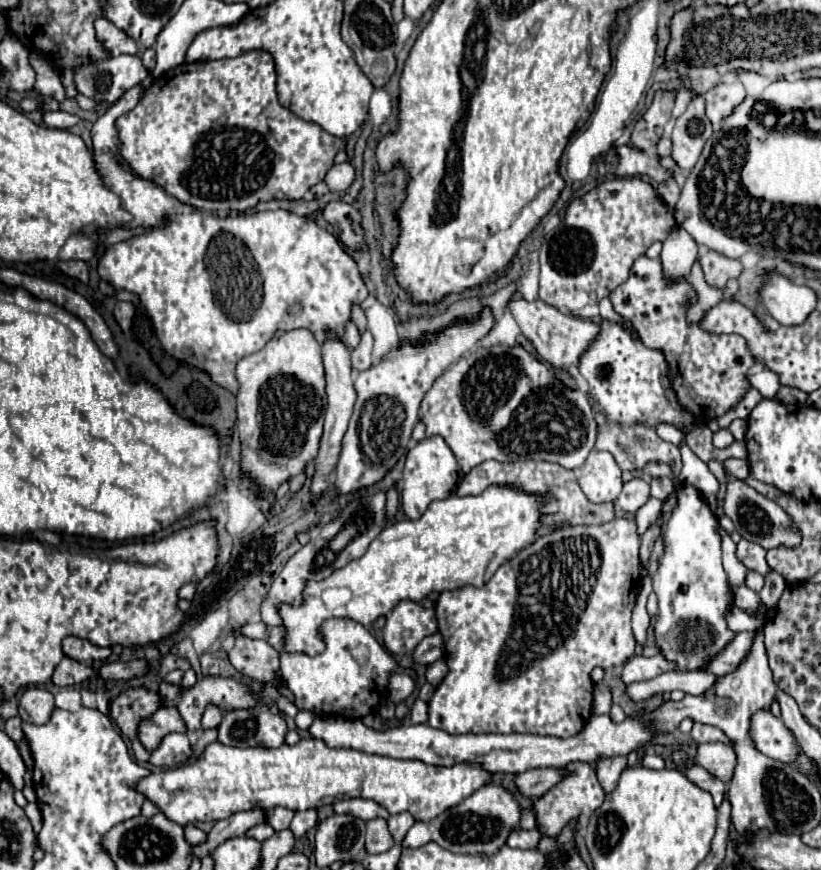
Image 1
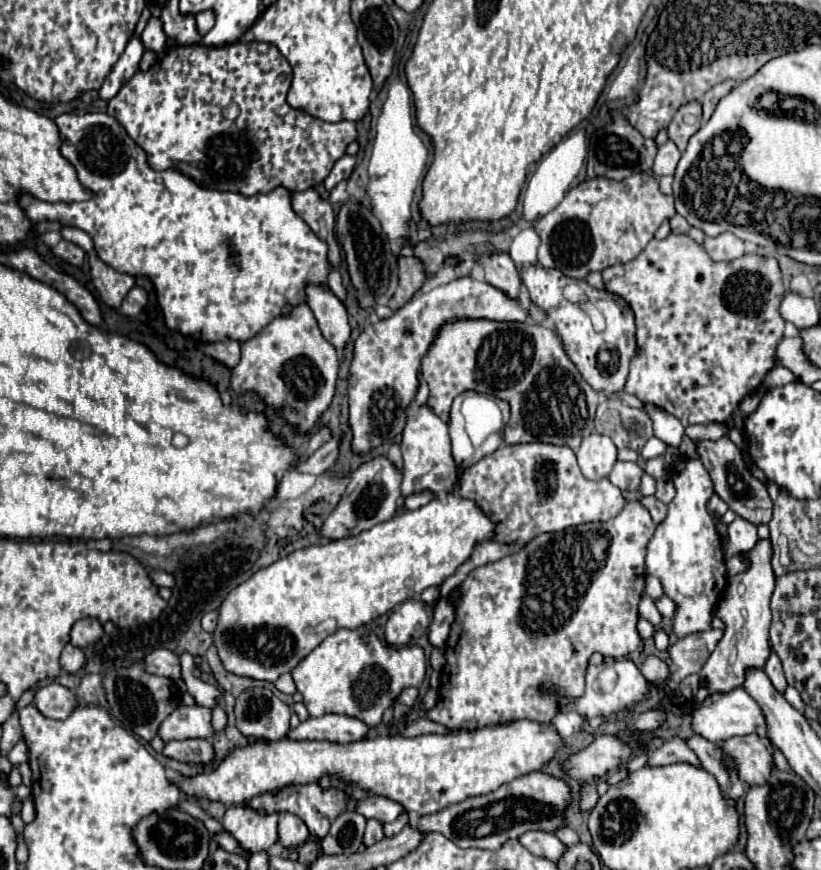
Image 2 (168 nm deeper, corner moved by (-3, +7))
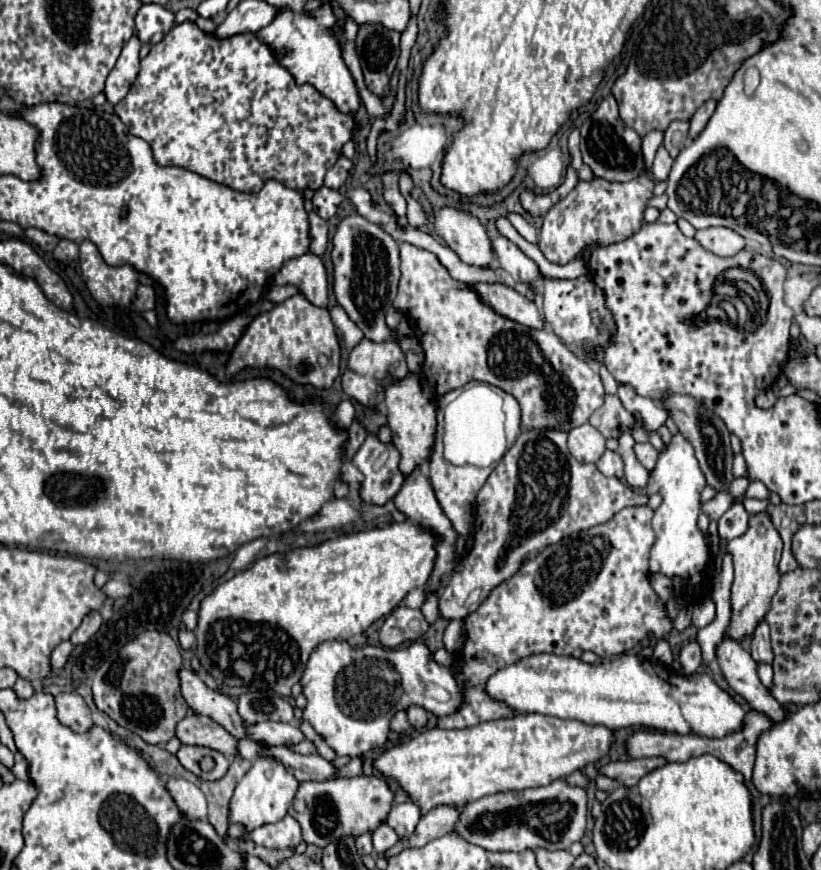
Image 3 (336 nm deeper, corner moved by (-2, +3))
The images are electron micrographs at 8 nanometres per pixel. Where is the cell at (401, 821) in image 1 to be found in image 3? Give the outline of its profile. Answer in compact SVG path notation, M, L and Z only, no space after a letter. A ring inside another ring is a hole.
M383 824L373 832L373 850L375 854L383 854L387 848L391 848L397 842L397 834L395 830L391 830L391 826Z

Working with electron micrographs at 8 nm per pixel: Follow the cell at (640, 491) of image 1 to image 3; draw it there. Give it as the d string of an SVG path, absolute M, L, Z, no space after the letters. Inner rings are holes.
M605 450L603 456L597 460L595 464L599 468L599 472L603 472L605 476L615 476L615 478L623 478L623 460L617 452Z

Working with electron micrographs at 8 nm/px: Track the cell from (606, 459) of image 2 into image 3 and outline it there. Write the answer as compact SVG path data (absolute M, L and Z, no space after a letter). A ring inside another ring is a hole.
M589 422L571 428L567 444L579 462L597 462L605 450L605 438Z

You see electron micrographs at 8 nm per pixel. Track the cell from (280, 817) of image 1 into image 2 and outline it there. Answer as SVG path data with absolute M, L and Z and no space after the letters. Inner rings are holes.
M290 812L278 814L278 838L286 848L296 848L296 846L304 844L308 840L308 836L310 836L310 832L298 816L294 816Z

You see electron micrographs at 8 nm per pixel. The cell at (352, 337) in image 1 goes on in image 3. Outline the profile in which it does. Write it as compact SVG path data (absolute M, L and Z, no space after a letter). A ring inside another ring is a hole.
M315 212L309 214L309 250L315 250L315 254L323 256L325 248L327 248L327 222L323 218L319 218Z

